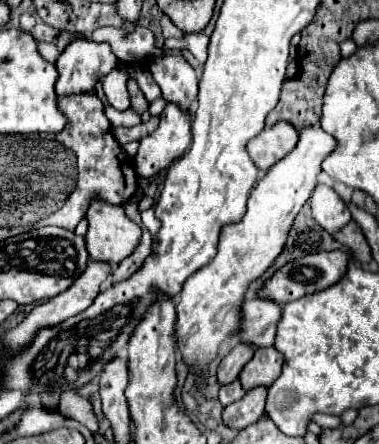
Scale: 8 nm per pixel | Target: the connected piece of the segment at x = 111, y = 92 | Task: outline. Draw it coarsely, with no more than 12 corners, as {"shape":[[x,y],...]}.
{"shape":[[114,69],[102,81],[108,103],[126,111],[130,75]]}

